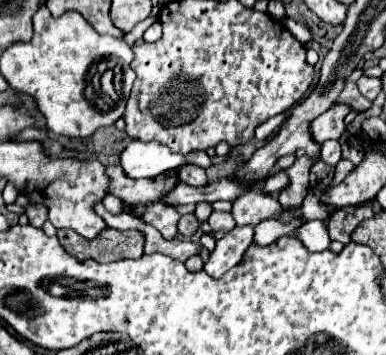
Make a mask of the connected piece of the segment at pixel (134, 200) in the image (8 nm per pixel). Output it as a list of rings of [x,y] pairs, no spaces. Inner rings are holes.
[[[108,166],[106,174],[110,176],[110,194],[118,196],[130,206],[146,206],[158,200],[164,200],[178,184],[174,170],[166,170],[154,178],[130,178],[122,166]]]

